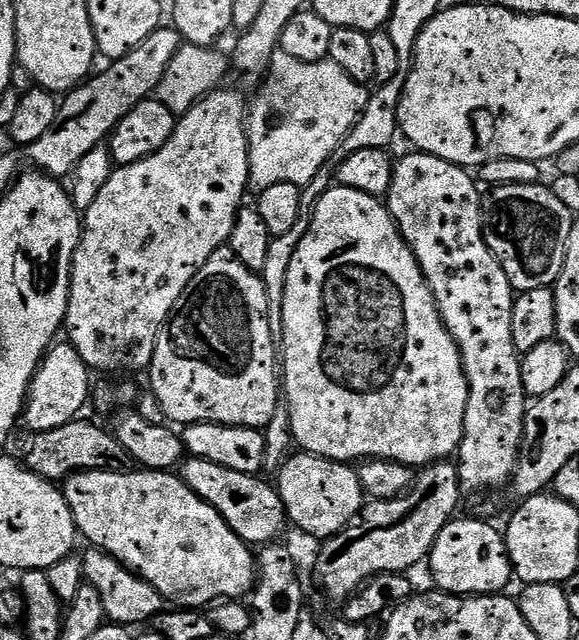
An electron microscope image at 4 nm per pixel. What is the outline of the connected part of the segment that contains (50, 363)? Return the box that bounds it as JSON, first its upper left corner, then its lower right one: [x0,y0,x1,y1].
[23,343,92,434]

